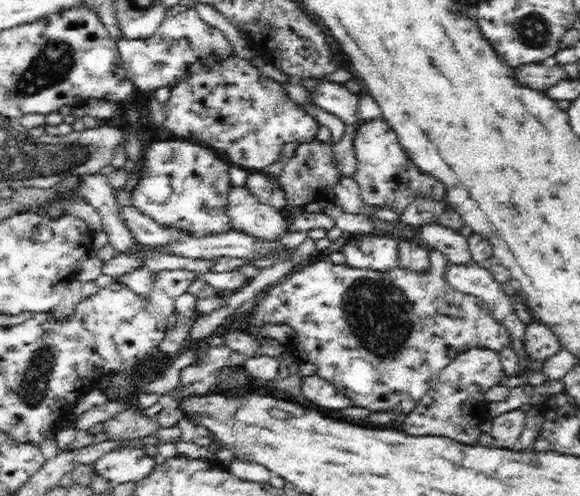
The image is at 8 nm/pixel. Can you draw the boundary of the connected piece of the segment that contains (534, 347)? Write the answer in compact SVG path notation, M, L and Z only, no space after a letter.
M533 322L526 327L526 352L530 360L538 364L561 350L561 342L552 330L539 322Z

